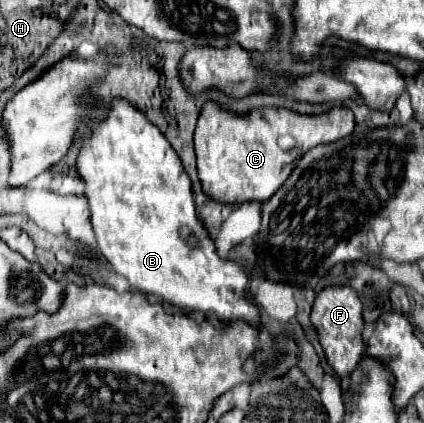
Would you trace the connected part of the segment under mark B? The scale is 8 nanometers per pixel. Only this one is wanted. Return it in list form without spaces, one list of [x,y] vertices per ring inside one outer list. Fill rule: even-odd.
[[[114,101],[108,117],[92,131],[90,139],[86,139],[76,167],[86,181],[84,193],[90,201],[92,227],[96,233],[98,249],[110,261],[112,269],[130,281],[132,289],[156,295],[158,299],[188,311],[194,311],[196,307],[204,313],[214,313],[224,323],[242,319],[252,327],[262,327],[260,309],[248,301],[246,285],[250,283],[250,277],[236,261],[218,255],[210,231],[194,209],[190,179],[176,151],[162,135],[162,131],[150,123],[136,107],[126,101]]]

